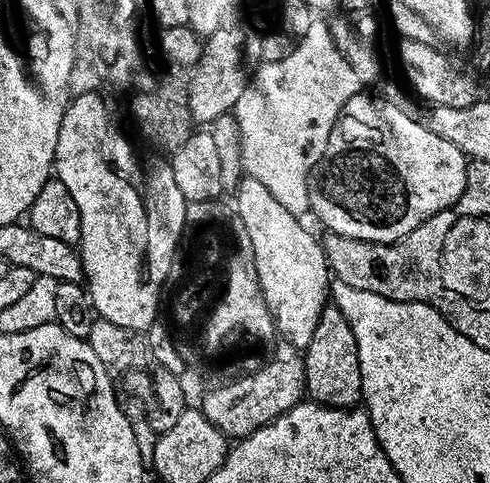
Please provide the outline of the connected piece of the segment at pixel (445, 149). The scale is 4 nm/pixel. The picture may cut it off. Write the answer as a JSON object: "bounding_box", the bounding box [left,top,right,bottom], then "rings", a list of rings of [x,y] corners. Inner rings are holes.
{"bounding_box":[308,94,468,243],"rings":[[[366,94],[353,95],[338,114],[338,120],[334,122],[334,128],[328,137],[328,145],[324,149],[322,159],[316,161],[316,165],[310,171],[310,180],[308,181],[310,201],[308,207],[309,210],[314,210],[315,217],[323,223],[323,228],[326,231],[335,231],[344,237],[352,237],[360,241],[394,243],[398,239],[404,238],[408,233],[412,233],[412,229],[416,229],[424,221],[428,221],[428,217],[440,213],[445,207],[450,207],[461,197],[468,178],[468,159],[460,149],[456,149],[456,145],[452,145],[452,141],[444,141],[444,137],[436,137],[436,133],[424,129],[424,125],[412,121],[412,117],[408,117],[408,113],[400,113],[400,109],[396,109],[396,105],[392,105],[388,100],[379,97],[377,94],[374,94],[375,96]]]}

